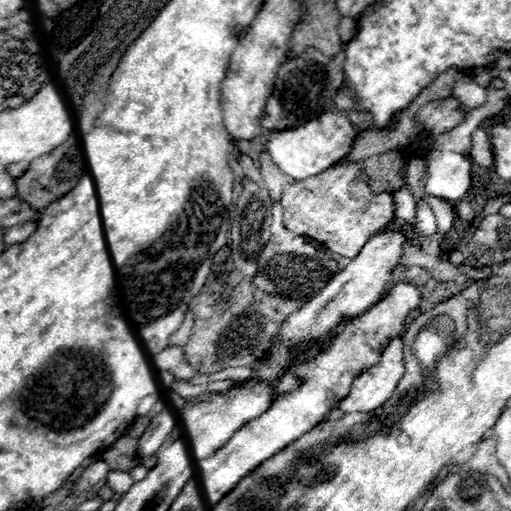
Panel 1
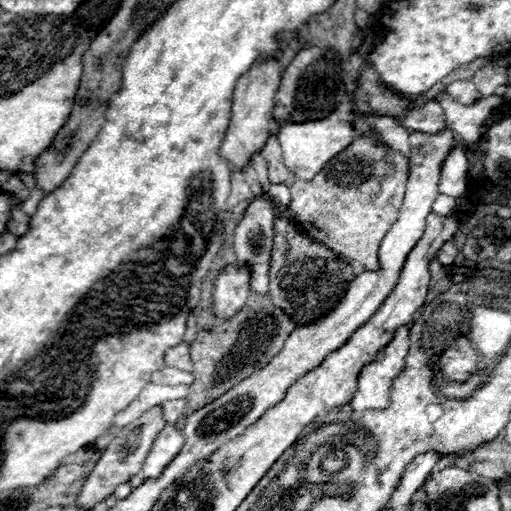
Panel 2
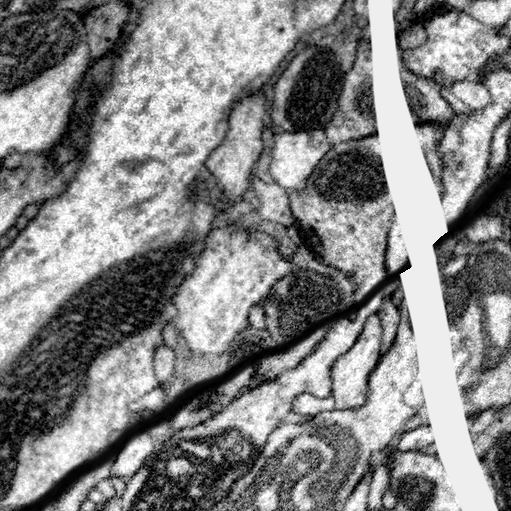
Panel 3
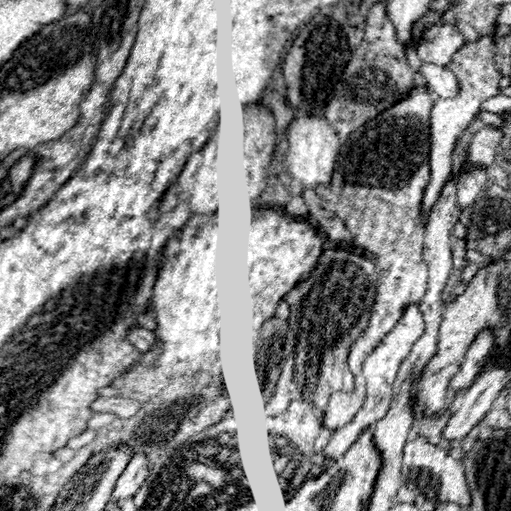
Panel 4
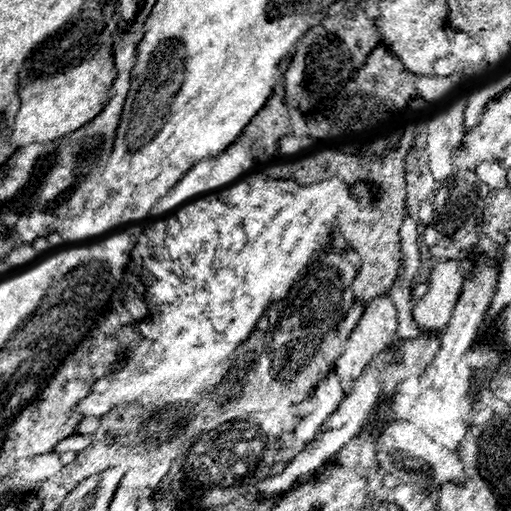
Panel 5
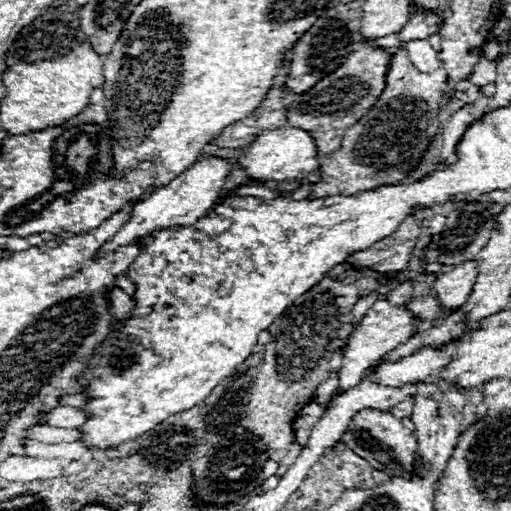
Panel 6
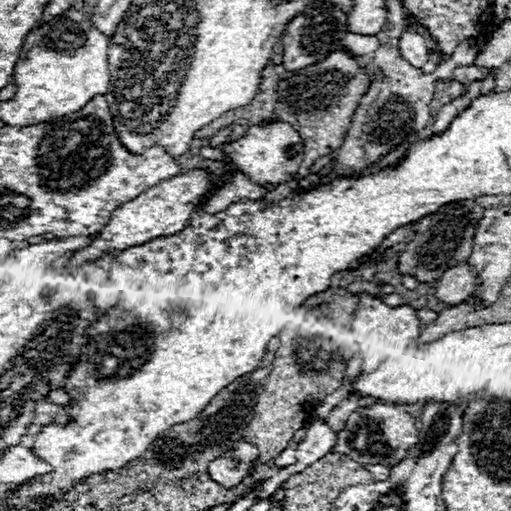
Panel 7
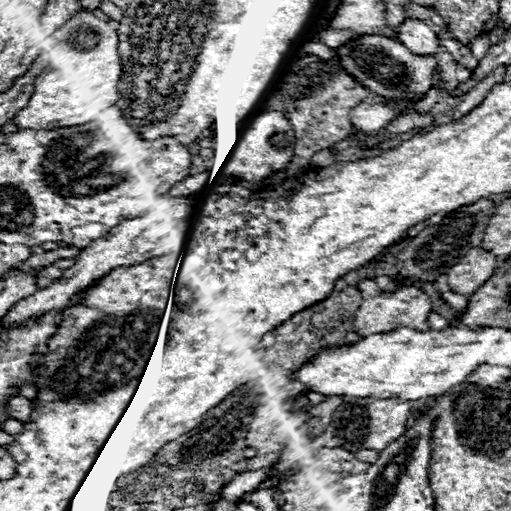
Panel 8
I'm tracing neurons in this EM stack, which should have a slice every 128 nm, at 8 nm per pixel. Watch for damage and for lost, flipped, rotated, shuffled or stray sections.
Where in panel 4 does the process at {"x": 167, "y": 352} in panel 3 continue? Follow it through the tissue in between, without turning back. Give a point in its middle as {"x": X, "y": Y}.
{"x": 141, "y": 338}

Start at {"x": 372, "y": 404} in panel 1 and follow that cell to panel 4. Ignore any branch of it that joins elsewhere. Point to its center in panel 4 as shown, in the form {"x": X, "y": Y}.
{"x": 381, "y": 369}

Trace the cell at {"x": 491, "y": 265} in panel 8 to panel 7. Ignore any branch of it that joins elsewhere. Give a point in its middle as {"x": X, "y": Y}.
{"x": 456, "y": 286}

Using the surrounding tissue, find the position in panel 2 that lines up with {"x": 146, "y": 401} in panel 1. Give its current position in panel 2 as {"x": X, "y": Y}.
{"x": 127, "y": 412}

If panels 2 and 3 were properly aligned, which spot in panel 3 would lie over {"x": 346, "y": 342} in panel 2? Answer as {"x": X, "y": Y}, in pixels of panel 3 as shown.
{"x": 326, "y": 335}

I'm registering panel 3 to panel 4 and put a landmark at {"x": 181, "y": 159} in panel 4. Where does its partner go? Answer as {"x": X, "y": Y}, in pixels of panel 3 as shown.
{"x": 190, "y": 167}

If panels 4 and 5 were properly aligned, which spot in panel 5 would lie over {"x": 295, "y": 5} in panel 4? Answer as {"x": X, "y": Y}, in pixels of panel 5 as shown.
{"x": 291, "y": 23}

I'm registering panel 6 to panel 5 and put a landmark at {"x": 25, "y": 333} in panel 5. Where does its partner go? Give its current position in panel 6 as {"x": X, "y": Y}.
{"x": 18, "y": 347}

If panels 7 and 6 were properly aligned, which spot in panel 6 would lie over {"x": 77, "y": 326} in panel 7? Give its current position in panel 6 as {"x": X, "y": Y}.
{"x": 69, "y": 326}

